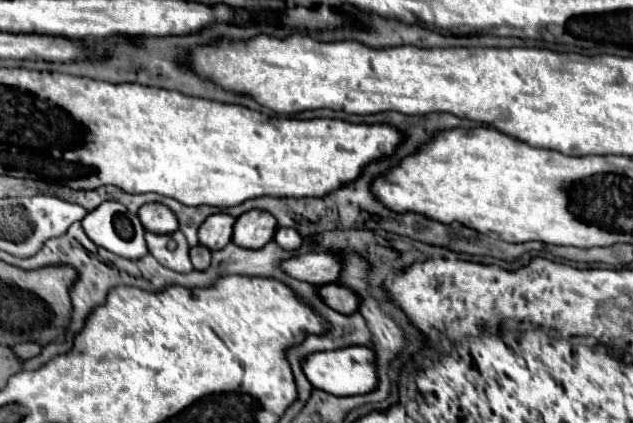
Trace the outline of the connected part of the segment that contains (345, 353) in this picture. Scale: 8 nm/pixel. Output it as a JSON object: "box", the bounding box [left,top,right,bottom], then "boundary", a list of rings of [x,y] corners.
{"box":[304,346,378,396],"boundary":[[[348,346],[344,350],[316,352],[312,354],[312,358],[304,360],[304,374],[314,388],[336,396],[340,396],[342,392],[350,392],[350,396],[368,394],[378,386],[378,372],[374,366],[372,346]]]}

